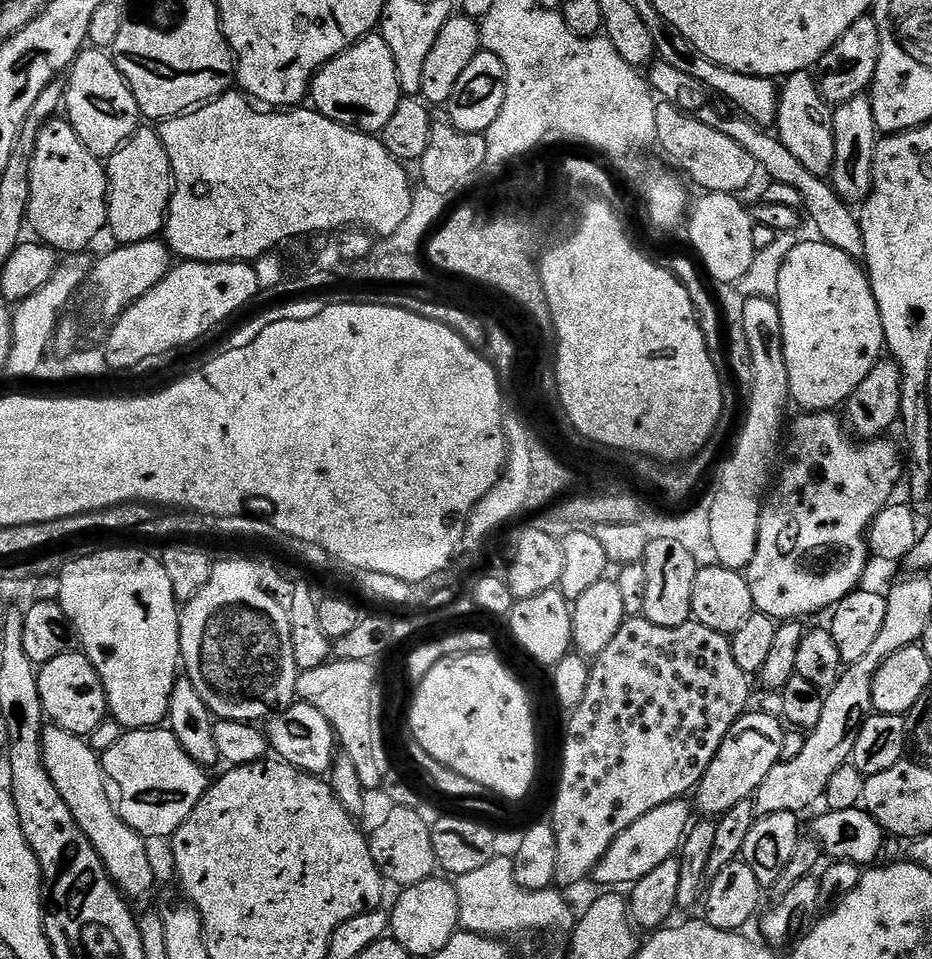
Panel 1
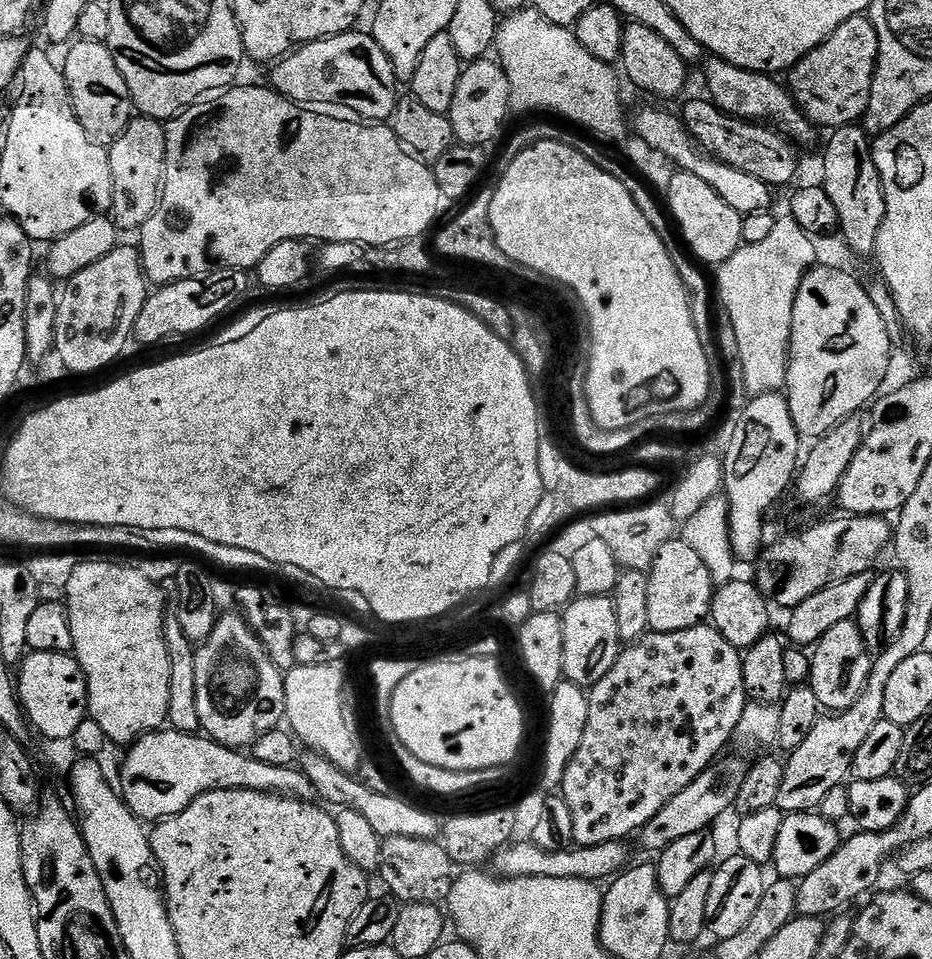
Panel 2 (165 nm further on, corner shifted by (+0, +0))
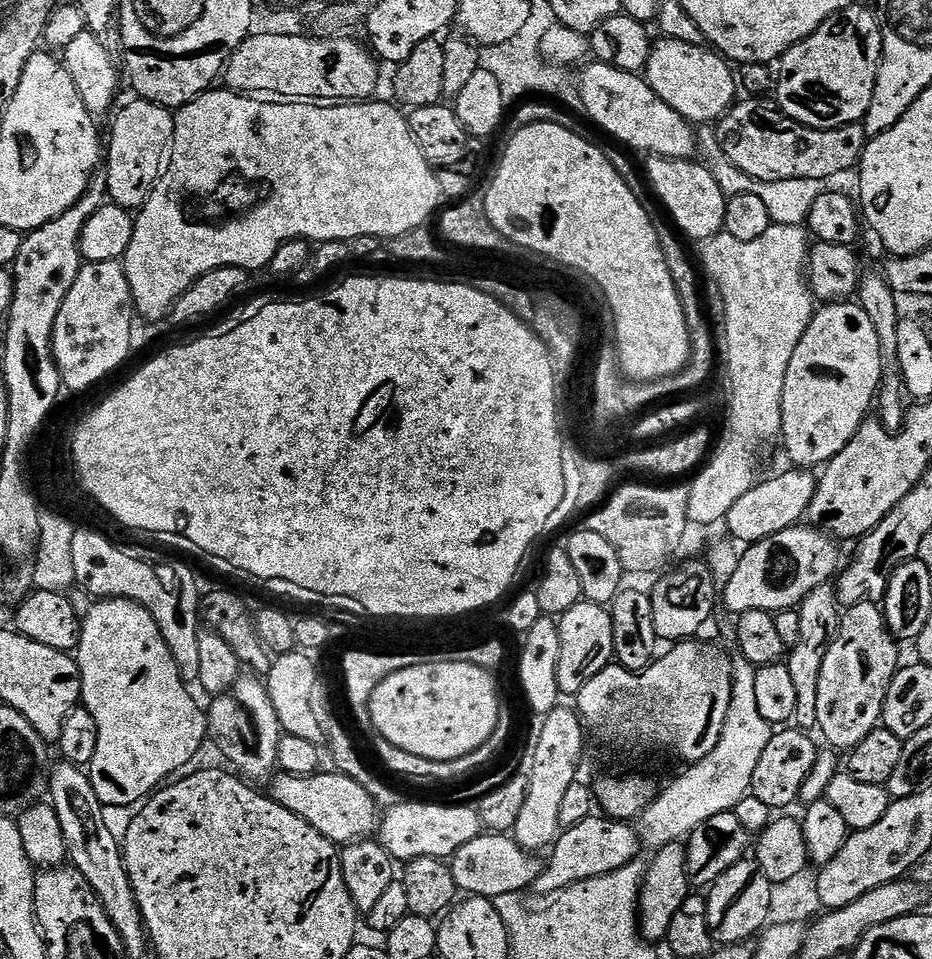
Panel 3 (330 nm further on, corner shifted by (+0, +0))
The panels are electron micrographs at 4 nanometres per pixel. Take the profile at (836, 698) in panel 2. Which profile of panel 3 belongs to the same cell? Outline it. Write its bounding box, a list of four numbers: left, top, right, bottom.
[816,604,902,749]

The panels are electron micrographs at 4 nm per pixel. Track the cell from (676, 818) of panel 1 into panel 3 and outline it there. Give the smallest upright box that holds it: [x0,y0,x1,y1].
[450,834,542,896]

